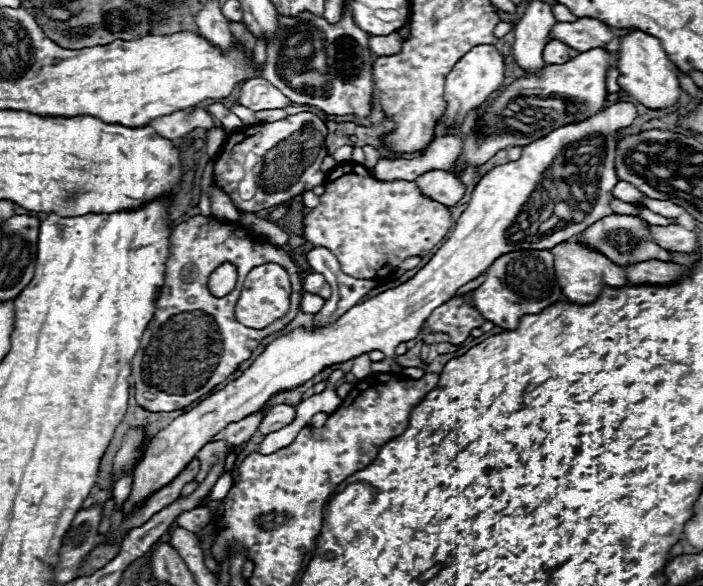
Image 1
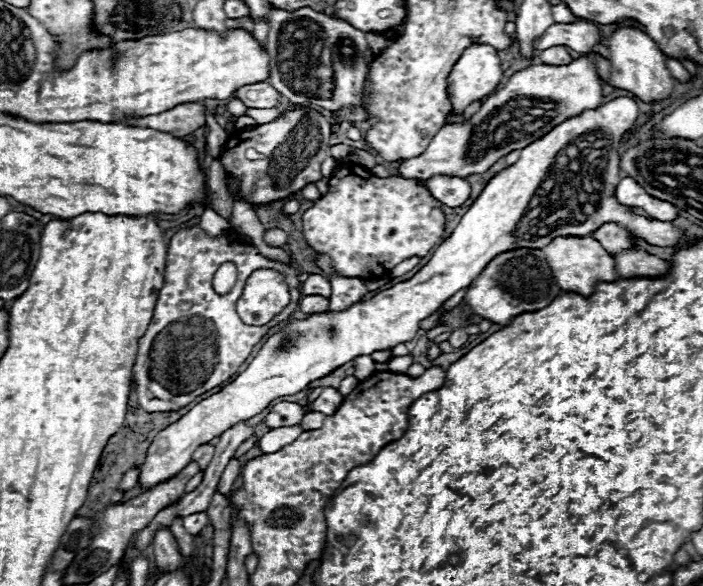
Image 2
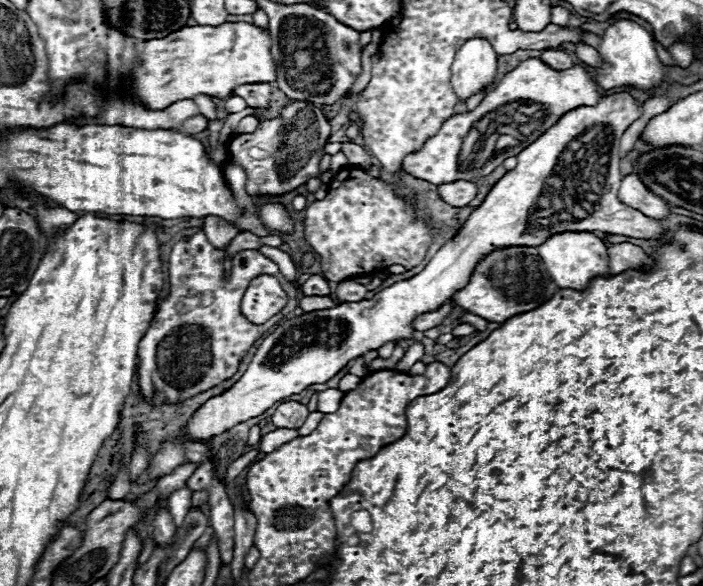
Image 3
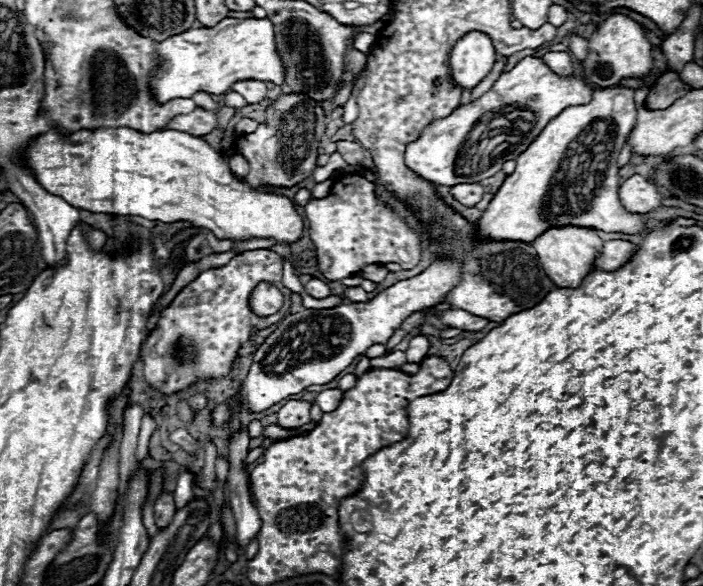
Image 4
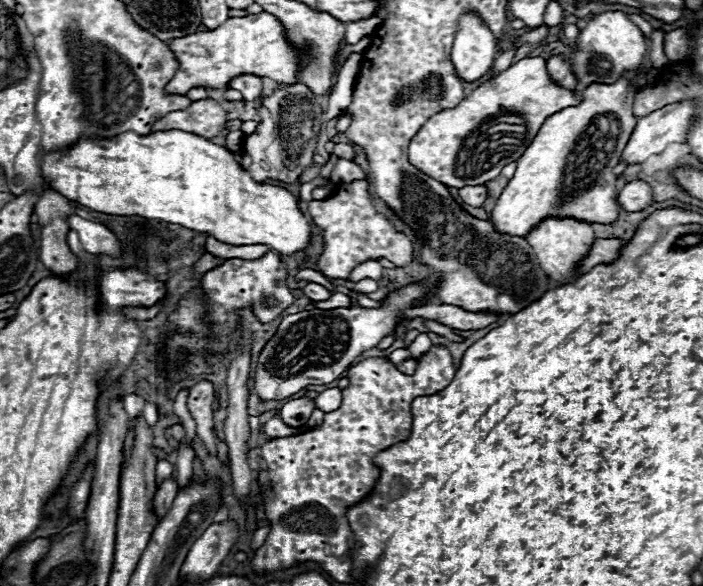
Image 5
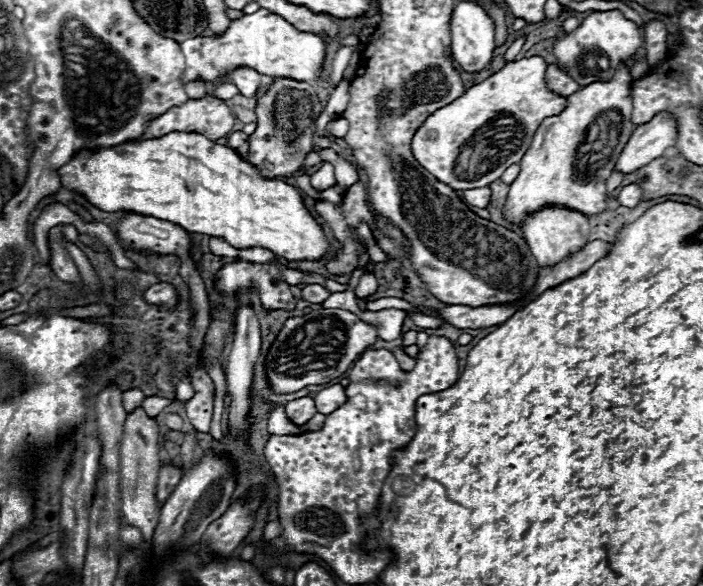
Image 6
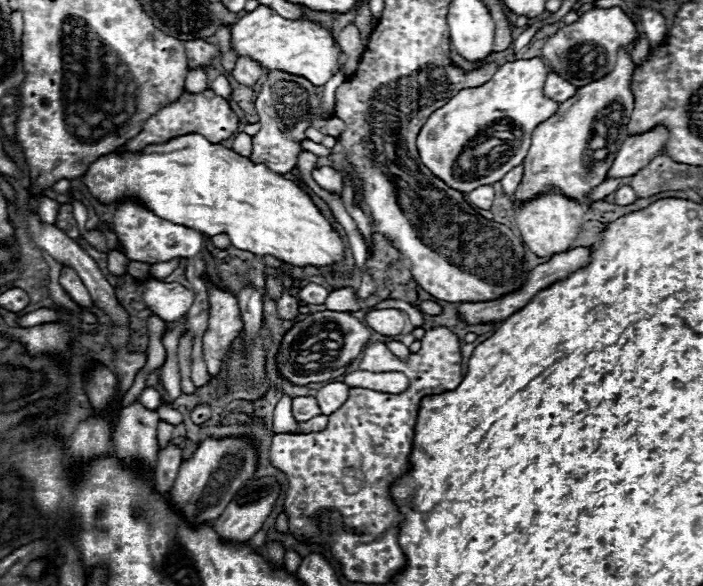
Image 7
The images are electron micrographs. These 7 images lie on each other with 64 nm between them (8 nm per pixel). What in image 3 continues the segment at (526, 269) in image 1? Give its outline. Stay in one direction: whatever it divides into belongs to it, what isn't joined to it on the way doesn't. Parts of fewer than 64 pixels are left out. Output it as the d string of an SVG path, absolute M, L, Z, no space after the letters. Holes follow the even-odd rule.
M508 246L490 252L474 268L466 288L454 292L450 298L456 306L462 306L466 312L482 316L488 322L506 322L514 314L528 312L552 298L558 286L548 276L538 250L532 246Z

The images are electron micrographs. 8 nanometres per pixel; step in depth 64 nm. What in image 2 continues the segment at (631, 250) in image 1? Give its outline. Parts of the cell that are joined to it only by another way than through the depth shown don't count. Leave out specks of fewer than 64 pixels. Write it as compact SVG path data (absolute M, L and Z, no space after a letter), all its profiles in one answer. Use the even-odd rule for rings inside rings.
M604 224L600 230L592 234L610 254L616 254L622 248L632 248L634 244L630 242L632 236L628 236L624 230L620 230L616 224Z

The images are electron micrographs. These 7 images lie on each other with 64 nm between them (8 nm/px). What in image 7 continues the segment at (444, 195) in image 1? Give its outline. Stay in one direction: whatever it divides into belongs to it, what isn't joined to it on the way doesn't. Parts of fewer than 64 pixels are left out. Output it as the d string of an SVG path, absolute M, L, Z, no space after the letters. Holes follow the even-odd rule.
M478 186L476 190L466 194L466 200L470 204L474 204L476 208L490 210L492 208L492 200L494 200L494 188L492 186Z

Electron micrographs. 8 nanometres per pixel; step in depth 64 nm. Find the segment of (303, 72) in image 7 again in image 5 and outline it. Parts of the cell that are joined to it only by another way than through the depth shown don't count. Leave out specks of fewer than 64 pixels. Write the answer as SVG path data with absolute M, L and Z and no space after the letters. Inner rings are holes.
M268 12L228 18L216 30L170 40L170 48L180 60L180 70L166 86L166 92L170 94L186 94L194 86L220 90L226 88L238 74L256 74L262 78L272 78L278 84L292 84L296 82L300 70L300 48L288 42L282 22Z

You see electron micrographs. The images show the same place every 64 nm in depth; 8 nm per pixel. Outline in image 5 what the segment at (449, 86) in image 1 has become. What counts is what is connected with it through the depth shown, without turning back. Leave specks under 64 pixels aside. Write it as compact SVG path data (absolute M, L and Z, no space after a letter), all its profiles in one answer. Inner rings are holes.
M474 12L462 14L452 46L452 64L456 74L466 82L474 82L488 72L494 56L496 38L484 20Z

